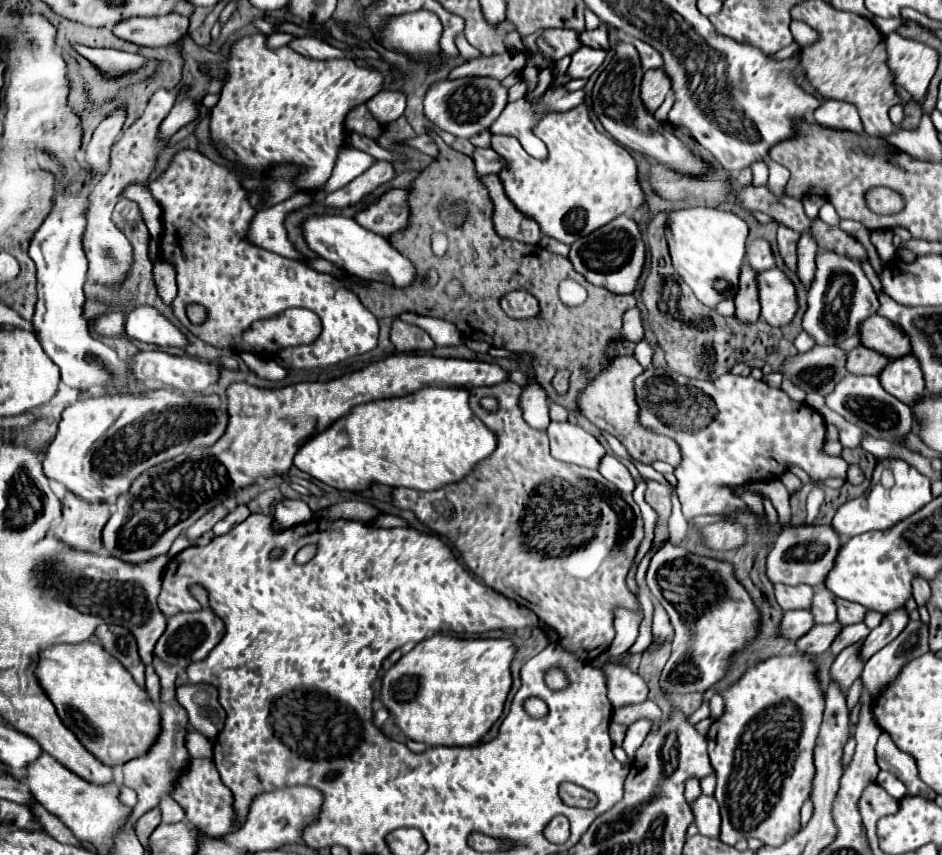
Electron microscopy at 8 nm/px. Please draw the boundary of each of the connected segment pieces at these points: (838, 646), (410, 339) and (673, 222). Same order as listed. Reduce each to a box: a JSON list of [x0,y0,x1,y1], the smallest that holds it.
[[829,624,869,656],[389,318,433,352],[665,206,747,308]]

